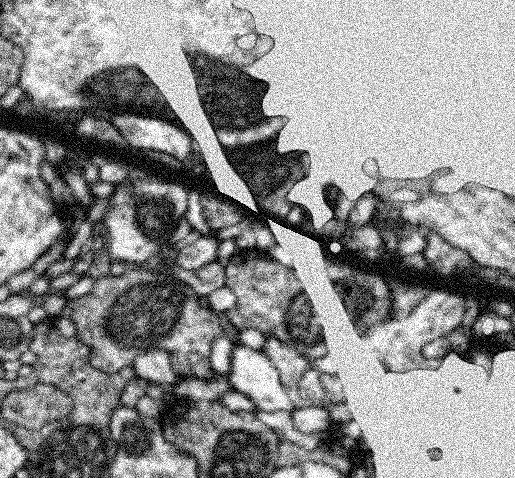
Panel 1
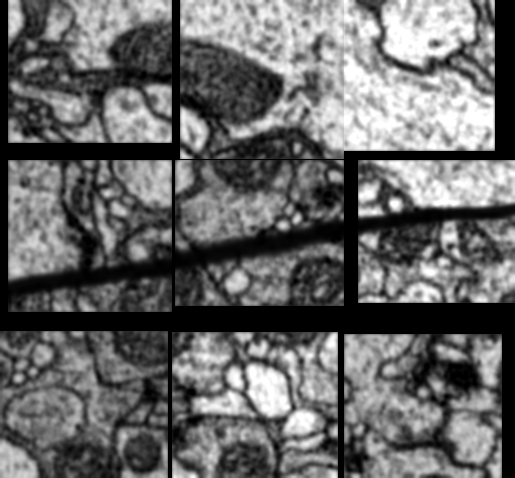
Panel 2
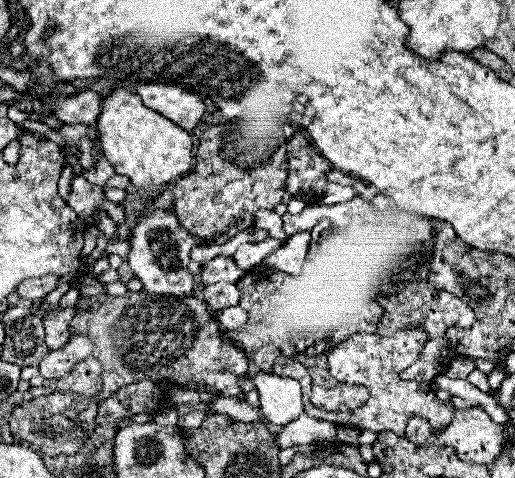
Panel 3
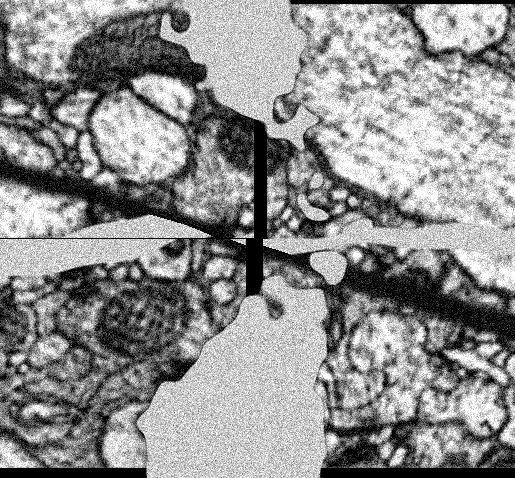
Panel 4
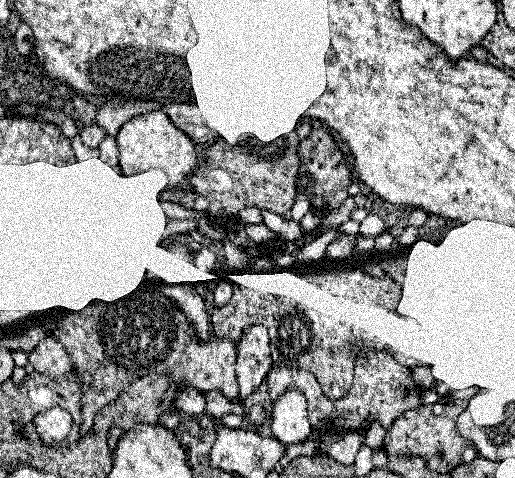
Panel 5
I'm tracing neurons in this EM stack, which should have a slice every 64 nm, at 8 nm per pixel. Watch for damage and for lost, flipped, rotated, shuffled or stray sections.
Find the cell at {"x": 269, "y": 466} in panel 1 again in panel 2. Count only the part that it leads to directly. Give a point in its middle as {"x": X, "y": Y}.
{"x": 237, "y": 460}

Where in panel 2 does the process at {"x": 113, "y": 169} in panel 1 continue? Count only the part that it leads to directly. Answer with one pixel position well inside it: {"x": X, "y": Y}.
{"x": 118, "y": 210}

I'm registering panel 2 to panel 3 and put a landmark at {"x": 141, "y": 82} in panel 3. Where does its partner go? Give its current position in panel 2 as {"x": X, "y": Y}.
{"x": 150, "y": 82}

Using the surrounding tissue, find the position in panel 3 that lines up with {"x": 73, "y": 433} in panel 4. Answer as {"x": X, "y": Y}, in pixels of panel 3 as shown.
{"x": 87, "y": 449}

